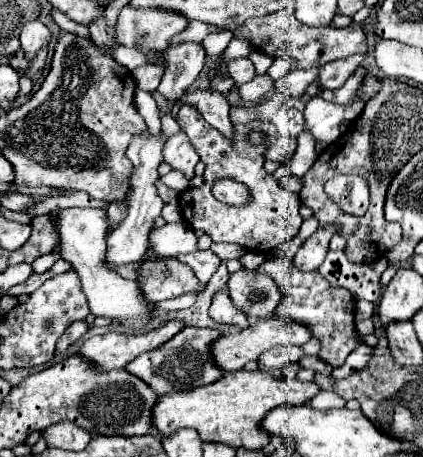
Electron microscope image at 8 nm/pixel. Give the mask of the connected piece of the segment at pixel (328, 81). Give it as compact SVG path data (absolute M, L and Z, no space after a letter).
M352 55L346 59L338 59L334 63L328 63L318 73L318 87L320 89L338 89L346 83L346 79L352 75L352 71L362 63L364 55Z

